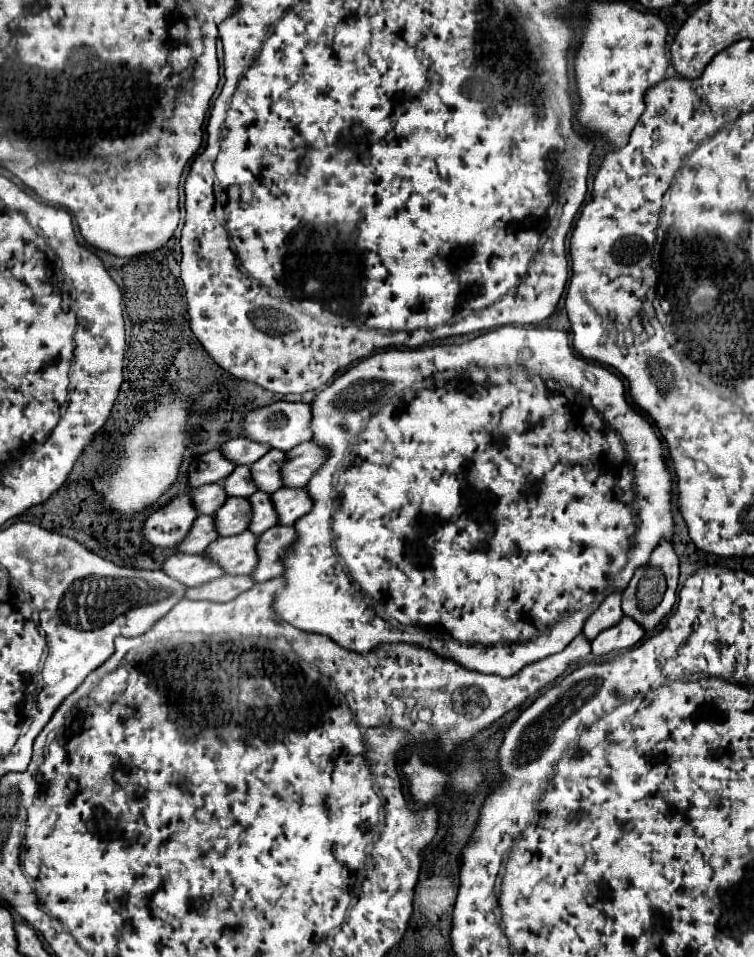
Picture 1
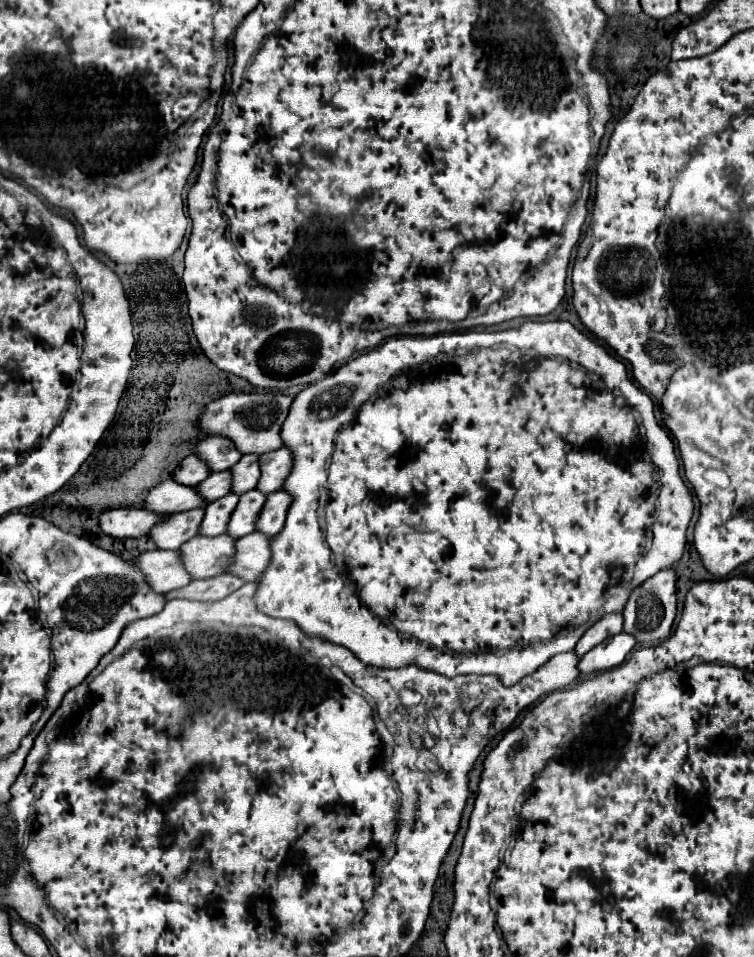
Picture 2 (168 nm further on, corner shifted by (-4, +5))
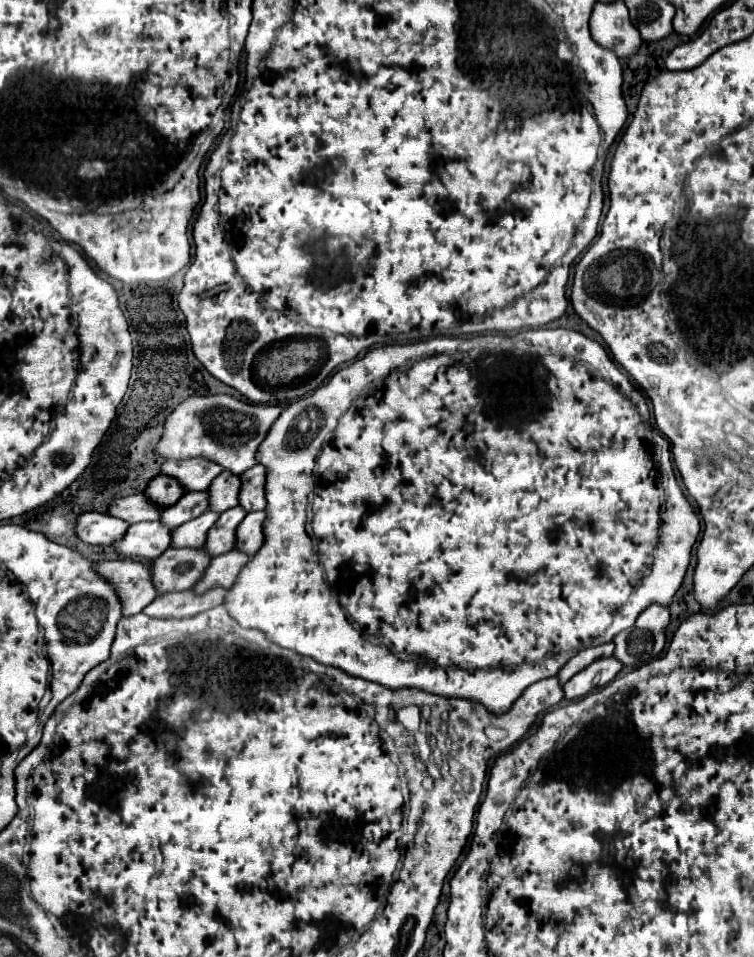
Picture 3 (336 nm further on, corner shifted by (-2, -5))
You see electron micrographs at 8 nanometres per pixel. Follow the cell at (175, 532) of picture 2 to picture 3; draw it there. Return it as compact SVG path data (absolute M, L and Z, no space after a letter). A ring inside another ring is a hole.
M140 522L126 530L124 538L114 542L114 550L128 558L158 558L172 542L172 530L160 522Z

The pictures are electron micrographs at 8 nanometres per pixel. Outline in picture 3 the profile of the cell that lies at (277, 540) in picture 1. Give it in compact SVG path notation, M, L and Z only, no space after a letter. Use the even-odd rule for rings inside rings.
M230 550L228 554L214 556L210 566L206 566L206 574L202 574L202 582L198 582L198 588L194 588L196 594L202 594L210 588L230 588L238 576L238 572L246 566L250 556L246 556L240 550Z

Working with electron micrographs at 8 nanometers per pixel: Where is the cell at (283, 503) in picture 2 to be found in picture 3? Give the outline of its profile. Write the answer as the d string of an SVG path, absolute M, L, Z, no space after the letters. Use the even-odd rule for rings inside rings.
M266 512L246 514L246 518L242 520L242 526L238 526L238 546L234 548L246 552L248 556L254 556L264 542L264 534L262 534L264 520L266 520Z

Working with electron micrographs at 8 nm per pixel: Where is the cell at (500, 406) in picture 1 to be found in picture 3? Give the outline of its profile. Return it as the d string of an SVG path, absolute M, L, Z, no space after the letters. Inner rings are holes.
M540 328L540 330L520 332L518 336L530 340L528 342L530 346L538 344L536 348L532 348L532 352L526 352L526 354L520 352L516 358L518 362L512 362L510 358L506 358L508 356L506 344L514 346L514 340L516 340L516 346L518 346L520 338L506 338L506 336L476 336L470 340L428 338L414 344L377 346L369 349L364 354L364 358L338 370L314 394L292 402L280 414L280 418L268 430L262 446L258 448L258 464L266 466L266 516L268 518L264 522L264 544L256 552L252 562L248 562L244 570L238 574L234 588L226 590L224 606L228 614L242 628L262 630L270 642L282 648L294 650L302 656L310 656L320 664L340 668L350 676L360 676L364 680L378 682L392 690L418 688L436 696L468 698L472 702L482 704L492 714L502 714L510 710L516 698L532 682L556 676L558 670L580 650L610 642L618 632L634 626L638 614L644 612L648 606L652 604L670 606L674 594L678 592L686 576L686 570L690 564L690 552L696 544L700 524L692 504L686 500L684 492L676 482L668 442L662 438L662 446L654 448L646 440L644 422L651 414L646 398L628 380L628 376L622 374L622 370L618 370L618 366L606 354L606 350L596 340L580 332L566 330L566 328L556 328L556 330ZM416 358L422 358L422 360L416 360ZM378 378L386 378L386 382L378 386ZM600 382L610 382L614 388L618 388L618 398L612 398L611 390L606 390L606 386ZM366 390L374 390L374 398L366 398L362 406L354 406L354 394L366 394ZM654 456L658 464L654 462ZM310 492L316 492L312 528L318 540L318 552L314 552L312 540L306 532L306 504L308 504ZM544 496L548 498L544 500ZM616 502L626 502L626 506L622 506L622 510L618 506L618 512L614 512ZM658 526L660 526L660 540L658 540ZM588 542L592 542L592 546L588 546ZM654 546L658 546L656 558L654 558ZM586 548L592 548L590 550L592 554L586 554ZM318 558L324 572L318 564ZM650 562L654 562L652 570L650 570ZM324 576L328 584L324 582ZM330 590L338 602L330 598ZM630 590L634 590L632 596L630 596ZM626 598L630 600L626 602ZM622 602L626 604L622 606ZM370 636L376 638L376 642L370 642Z

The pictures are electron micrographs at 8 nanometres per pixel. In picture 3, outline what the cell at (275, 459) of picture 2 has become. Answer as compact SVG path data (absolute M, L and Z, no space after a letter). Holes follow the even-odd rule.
M256 464L254 468L240 474L240 478L242 478L242 490L240 490L240 496L238 496L240 506L246 512L264 510L266 508L266 498L264 498L266 470L264 470L264 466Z

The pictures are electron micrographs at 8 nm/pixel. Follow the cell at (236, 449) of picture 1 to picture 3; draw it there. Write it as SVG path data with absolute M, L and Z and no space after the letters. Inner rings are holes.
M190 458L190 460L166 460L160 466L160 474L178 478L186 492L206 490L210 482L222 472L222 466L204 460L204 458Z

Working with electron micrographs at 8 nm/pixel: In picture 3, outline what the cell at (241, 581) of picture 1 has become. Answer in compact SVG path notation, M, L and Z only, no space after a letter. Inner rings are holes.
M212 588L206 594L194 594L192 590L160 594L154 602L150 602L150 606L146 606L144 612L154 618L190 618L220 606L224 602L224 594L224 588Z

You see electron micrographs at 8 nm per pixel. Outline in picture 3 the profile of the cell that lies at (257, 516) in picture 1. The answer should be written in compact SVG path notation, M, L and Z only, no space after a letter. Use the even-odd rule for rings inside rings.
M240 506L222 512L218 522L212 526L210 534L206 536L206 546L204 546L206 554L210 554L214 558L218 554L230 552L236 544L236 528L244 516L246 516L246 512Z

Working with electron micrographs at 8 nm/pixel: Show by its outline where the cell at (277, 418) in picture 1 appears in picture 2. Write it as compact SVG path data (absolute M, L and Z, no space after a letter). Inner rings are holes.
M228 394L206 406L206 412L200 416L200 426L208 434L230 438L244 454L264 454L284 446L280 428L290 412L290 406L292 398L286 394Z

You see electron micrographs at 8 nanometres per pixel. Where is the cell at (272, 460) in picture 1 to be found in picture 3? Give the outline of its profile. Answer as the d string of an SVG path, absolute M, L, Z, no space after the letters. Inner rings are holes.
M228 470L218 474L210 484L210 510L222 514L234 506L238 506L238 492L240 492L240 478Z

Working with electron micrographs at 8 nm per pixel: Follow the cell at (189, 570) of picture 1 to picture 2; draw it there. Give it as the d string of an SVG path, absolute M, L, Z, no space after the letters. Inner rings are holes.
M152 550L140 554L136 566L146 574L150 586L156 592L170 592L176 588L184 588L192 582L188 576L180 552L174 550Z

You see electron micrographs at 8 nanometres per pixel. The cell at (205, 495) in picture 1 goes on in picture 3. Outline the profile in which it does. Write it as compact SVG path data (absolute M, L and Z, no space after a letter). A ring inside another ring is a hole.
M134 494L134 496L124 496L114 500L108 506L108 514L114 518L120 518L128 524L136 524L136 522L144 522L140 518L148 518L148 520L160 520L160 512L162 508L154 506L148 502L148 498L144 494Z

